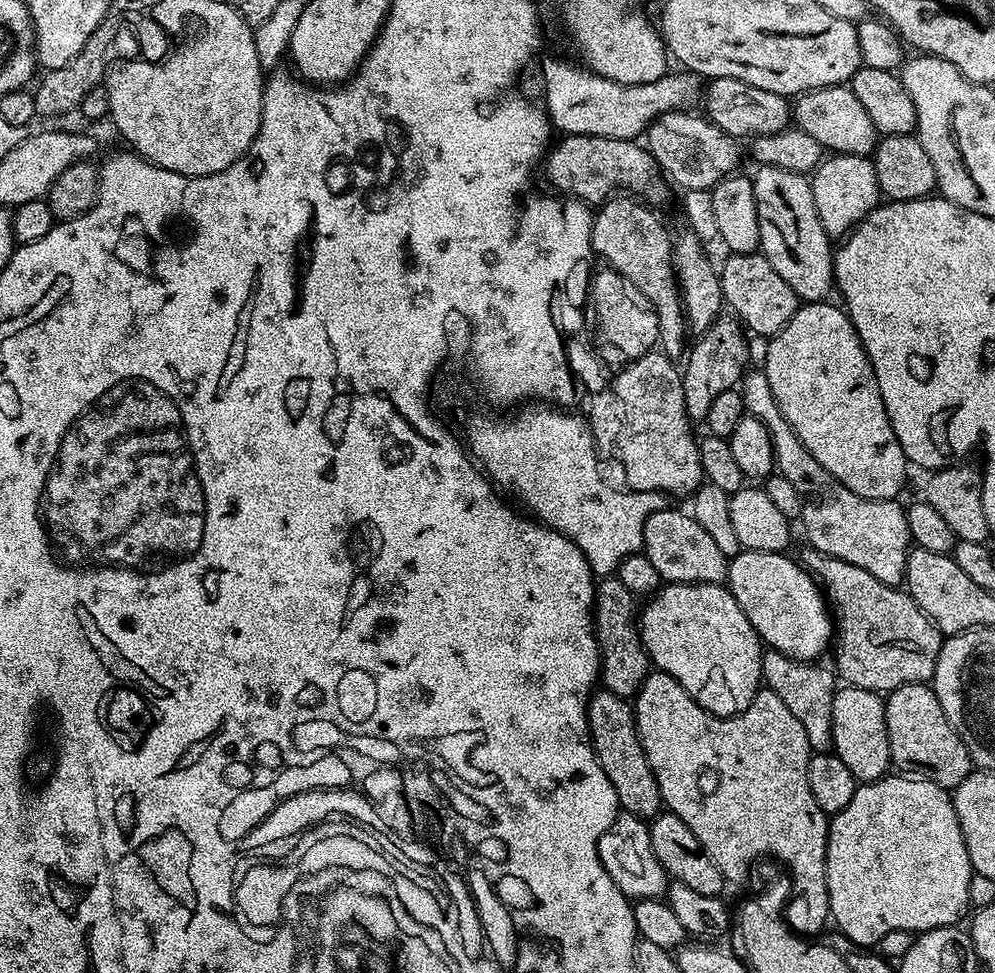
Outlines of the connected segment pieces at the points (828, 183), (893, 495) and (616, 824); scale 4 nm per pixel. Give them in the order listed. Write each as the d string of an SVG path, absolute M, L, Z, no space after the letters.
M825 155L816 171L811 173L810 179L818 218L822 218L822 226L832 238L847 236L868 213L875 210L882 200L876 167L866 156Z
M801 303L800 307L796 309L796 313L790 318L790 322L786 322L783 330L767 341L768 349L764 352L762 371L770 382L770 390L774 390L774 402L778 402L778 410L782 410L786 422L790 422L790 426L794 430L794 434L798 434L798 438L802 438L802 446L806 446L806 450L810 450L810 454L814 454L814 458L818 458L818 462L831 476L838 478L838 482L842 482L842 486L854 490L854 494L858 494L862 498L895 500L901 495L899 492L904 488L904 479L907 478L908 471L910 471L909 462L898 442L898 434L894 434L894 426L890 426L890 418L886 414L886 406L882 402L882 390L878 390L878 378L874 378L874 366L854 330L852 319L848 317L847 311L843 307L835 308L834 305L828 303Z
M621 811L614 818L610 830L602 834L596 847L602 866L610 878L614 878L614 886L622 890L629 900L658 900L667 893L670 877L658 858L654 858L654 848L650 846L648 824L643 819L629 812Z

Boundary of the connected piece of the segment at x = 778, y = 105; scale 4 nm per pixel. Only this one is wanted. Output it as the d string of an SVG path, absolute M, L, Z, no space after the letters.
M735 78L708 80L702 92L703 115L727 136L737 138L778 134L783 128L789 127L793 123L792 104L784 108L789 102L789 97L779 96L770 90L758 90L758 86L750 86Z

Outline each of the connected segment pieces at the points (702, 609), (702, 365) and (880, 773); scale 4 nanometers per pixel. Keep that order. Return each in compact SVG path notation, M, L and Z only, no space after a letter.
M665 583L649 600L652 601L645 608L643 605L642 611L639 613L638 627L640 629L640 641L644 643L644 648L648 651L651 667L673 676L688 691L690 698L694 698L694 702L698 702L698 706L702 706L710 714L736 716L740 712L745 712L750 706L750 702L756 697L757 692L761 691L762 688L762 677L760 675L762 670L762 641L760 635L754 630L754 626L750 626L750 618L746 618L746 614L742 614L742 606L738 606L734 594L729 592L724 584Z
M727 315L717 317L715 323L696 338L688 364L682 370L683 400L686 402L688 417L694 422L702 422L714 398L730 388L736 388L747 369L750 352L744 338L745 331L740 329L739 323L731 315Z
M851 686L837 687L832 715L832 748L857 782L880 780L893 767L886 730L885 697L879 692Z

